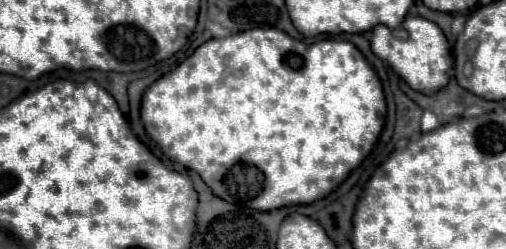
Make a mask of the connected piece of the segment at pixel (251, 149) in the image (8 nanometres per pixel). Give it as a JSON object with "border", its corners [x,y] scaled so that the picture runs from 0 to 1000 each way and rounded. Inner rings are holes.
{"border":[[[528,108],[528,116],[492,116],[476,124],[464,141],[453,141],[445,157],[417,157],[401,173],[397,189],[385,197],[385,213],[366,237],[346,285],[334,301],[318,309],[306,325],[287,373],[279,406],[279,486],[291,542],[298,550],[302,574],[314,590],[320,614],[326,614],[334,639],[366,663],[370,679],[381,679],[397,703],[397,719],[421,759],[425,783],[433,783],[445,807],[460,815],[480,815],[496,839],[508,847],[536,847],[551,839],[559,823],[603,823],[619,815],[634,791],[646,791],[654,767],[662,767],[686,703],[713,663],[713,647],[733,614],[741,590],[757,486],[761,486],[761,382],[753,357],[753,325],[733,277],[733,261],[721,245],[713,205],[694,173],[694,181],[662,181],[662,157],[638,157],[619,181],[599,181],[599,277],[591,277],[591,165],[575,157],[567,133]]]}

